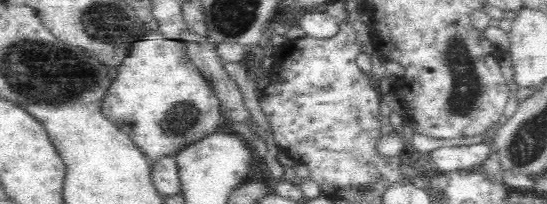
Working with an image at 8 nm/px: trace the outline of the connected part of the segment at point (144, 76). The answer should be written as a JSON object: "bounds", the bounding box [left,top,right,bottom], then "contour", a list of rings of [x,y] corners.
{"bounds":[102,34,225,163],"contour":[[[151,34],[131,46],[129,55],[118,66],[115,81],[103,99],[102,112],[141,148],[151,163],[162,157],[174,156],[196,141],[215,133],[225,120],[215,91],[188,56],[185,43],[179,39],[162,38],[157,34]]]}

